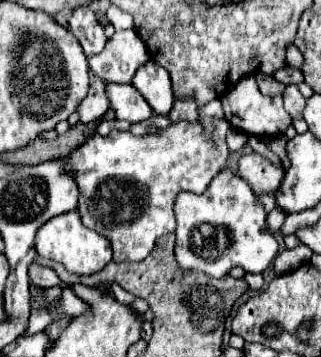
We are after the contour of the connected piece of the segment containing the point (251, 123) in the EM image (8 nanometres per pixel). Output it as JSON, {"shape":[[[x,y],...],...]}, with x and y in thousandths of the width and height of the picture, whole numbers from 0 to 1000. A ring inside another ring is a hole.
{"shape":[[[773,213],[773,218],[748,218],[748,230],[729,235],[723,252],[710,252],[704,263],[685,269],[685,286],[698,297],[704,314],[704,336],[723,359],[760,364],[773,375],[798,375],[816,387],[847,387],[866,375],[885,375],[885,364],[903,353],[910,331],[903,319],[885,308],[879,291],[879,269],[822,269],[804,252],[798,235],[798,213]]]}

